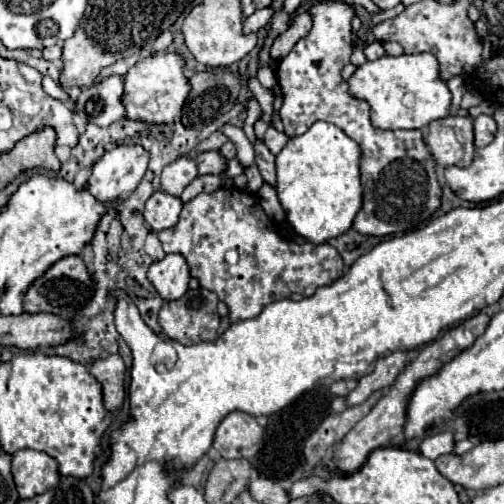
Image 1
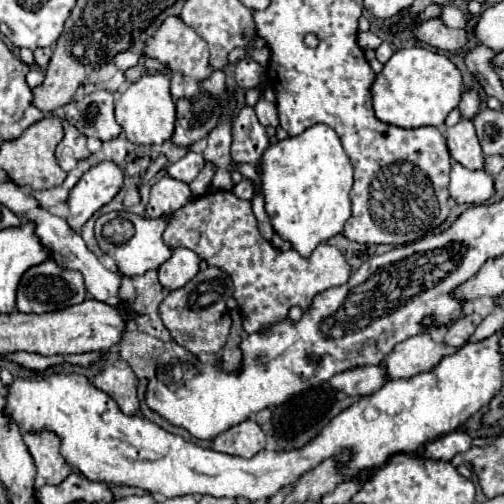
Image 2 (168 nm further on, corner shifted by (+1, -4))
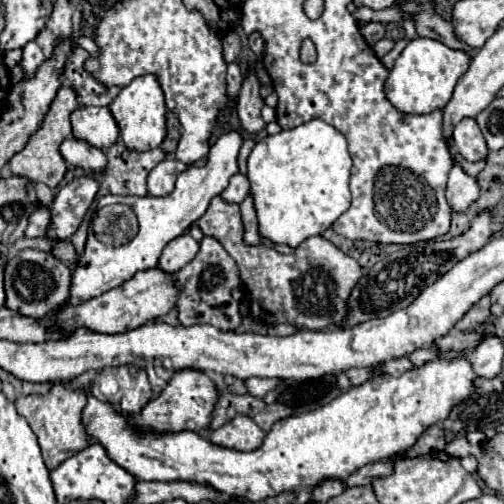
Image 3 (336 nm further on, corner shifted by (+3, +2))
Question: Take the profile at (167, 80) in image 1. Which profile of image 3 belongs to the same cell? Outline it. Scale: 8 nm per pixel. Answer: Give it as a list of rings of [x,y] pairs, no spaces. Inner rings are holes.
[[[153,74],[135,78],[129,86],[125,86],[117,98],[109,104],[109,110],[113,118],[117,120],[117,126],[121,130],[121,138],[125,146],[131,150],[151,150],[161,146],[165,138],[165,122],[167,122],[167,106],[163,98],[163,90],[159,86],[159,80]]]

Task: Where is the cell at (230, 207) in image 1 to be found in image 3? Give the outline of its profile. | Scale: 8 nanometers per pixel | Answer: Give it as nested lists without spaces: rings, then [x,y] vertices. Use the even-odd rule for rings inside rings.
[[[221,196],[211,200],[207,212],[195,222],[195,226],[201,228],[203,236],[219,240],[227,254],[237,262],[241,282],[251,298],[251,314],[255,318],[267,318],[269,326],[287,322],[297,328],[305,326],[309,330],[325,330],[329,326],[341,324],[345,318],[345,302],[349,290],[357,284],[357,278],[361,278],[361,266],[323,236],[307,238],[289,256],[261,244],[245,244],[245,226],[239,204],[229,204]],[[305,274],[309,274],[309,280],[301,280]]]

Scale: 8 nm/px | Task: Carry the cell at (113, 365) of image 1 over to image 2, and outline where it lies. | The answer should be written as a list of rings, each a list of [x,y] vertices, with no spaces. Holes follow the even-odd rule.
[[[107,364],[93,380],[95,388],[107,392],[125,414],[139,414],[139,400],[137,400],[137,376],[129,366],[121,364]]]

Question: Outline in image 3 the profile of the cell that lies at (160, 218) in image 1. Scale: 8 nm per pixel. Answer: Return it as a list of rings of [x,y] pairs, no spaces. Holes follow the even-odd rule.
[[[173,156],[165,158],[163,162],[159,162],[147,178],[147,188],[149,188],[149,196],[169,196],[175,188],[175,180],[181,172],[185,172],[187,166],[183,162],[177,162]]]

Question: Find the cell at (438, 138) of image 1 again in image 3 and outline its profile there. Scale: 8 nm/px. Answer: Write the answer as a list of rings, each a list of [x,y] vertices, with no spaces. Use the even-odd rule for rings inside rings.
[[[463,118],[455,130],[453,130],[453,140],[455,140],[455,150],[467,160],[467,162],[477,162],[483,160],[489,150],[485,146],[485,138],[473,118]]]

